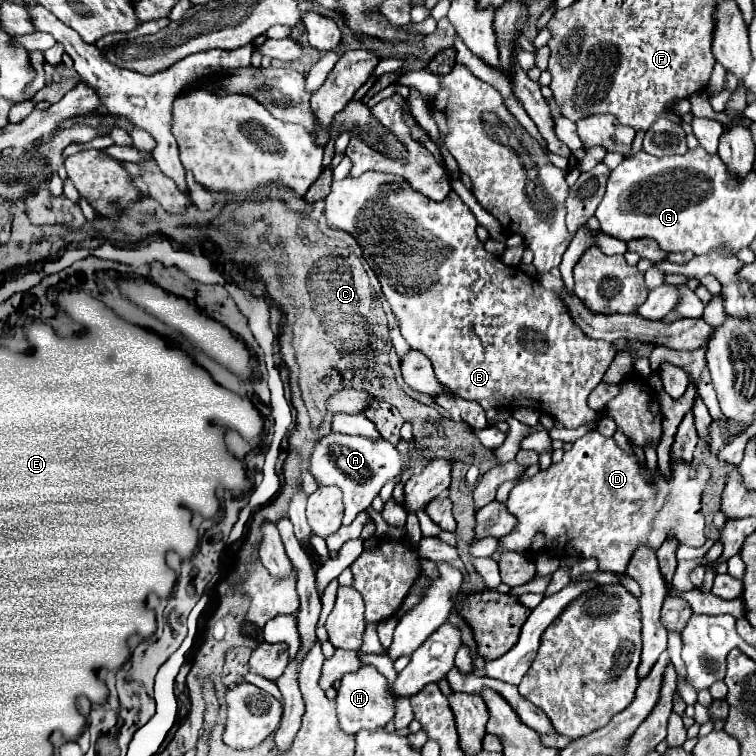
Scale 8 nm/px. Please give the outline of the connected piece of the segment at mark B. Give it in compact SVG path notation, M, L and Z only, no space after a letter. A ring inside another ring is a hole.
M368 171L360 177L348 177L348 179L342 179L342 181L334 181L332 191L326 197L324 213L326 213L326 219L328 219L330 227L352 233L354 239L360 243L360 247L364 251L364 259L368 261L372 271L378 275L380 285L382 285L382 293L386 295L386 299L388 299L388 303L390 303L390 307L392 307L392 311L398 319L402 337L408 341L408 345L412 349L420 349L420 353L424 353L432 361L436 379L446 389L454 391L462 399L480 403L484 409L492 409L492 407L508 407L508 409L532 407L536 411L552 415L556 421L560 421L568 429L576 429L576 427L582 427L582 425L596 425L598 413L588 407L586 397L602 381L608 365L612 363L612 359L616 355L612 351L612 345L608 341L594 341L594 339L586 337L584 333L580 333L580 327L576 327L572 323L566 307L562 305L562 301L556 297L554 291L544 289L536 277L530 277L520 267L504 265L498 255L488 253L484 249L484 243L476 237L476 225L478 225L476 217L472 215L472 211L462 203L462 199L454 191L450 191L444 201L430 201L422 193L416 193L402 177L386 175L386 173L378 173L378 171Z

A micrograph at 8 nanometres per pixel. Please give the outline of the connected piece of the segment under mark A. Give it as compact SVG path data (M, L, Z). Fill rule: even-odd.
M330 433L328 437L322 437L318 443L316 443L316 449L314 449L314 455L312 455L312 465L310 465L310 473L322 483L322 485L336 485L342 489L344 493L344 525L352 523L354 517L362 511L362 509L368 509L374 501L374 497L380 493L380 489L386 485L386 481L392 481L396 477L400 477L414 461L416 461L416 455L420 455L420 449L414 447L410 449L406 455L402 455L392 443L380 439L380 441L366 441L366 437L352 437L352 435L342 435L342 433Z

